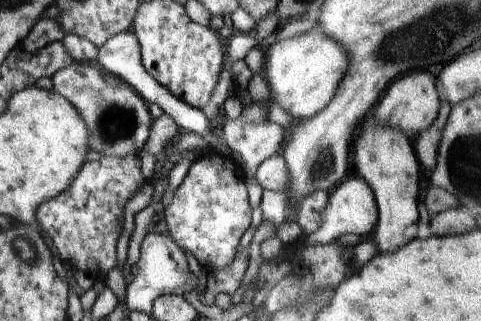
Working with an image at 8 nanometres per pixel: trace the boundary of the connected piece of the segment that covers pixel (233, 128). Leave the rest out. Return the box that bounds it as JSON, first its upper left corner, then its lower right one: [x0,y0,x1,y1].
[222,115,284,180]

